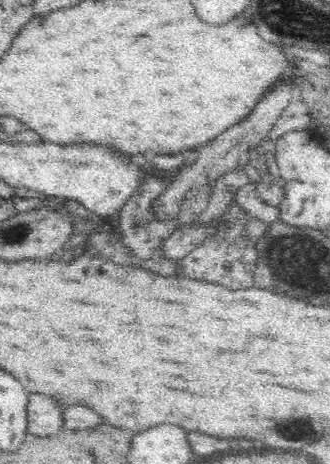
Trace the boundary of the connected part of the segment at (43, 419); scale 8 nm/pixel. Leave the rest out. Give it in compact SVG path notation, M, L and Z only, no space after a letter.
M30 393L27 404L28 433L51 437L63 428L61 405L43 393Z

